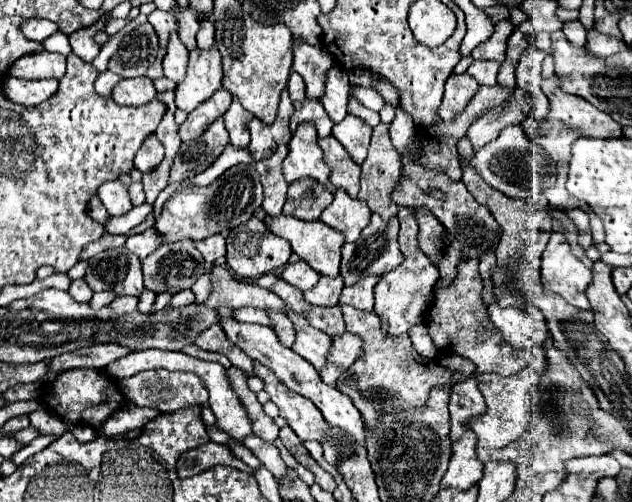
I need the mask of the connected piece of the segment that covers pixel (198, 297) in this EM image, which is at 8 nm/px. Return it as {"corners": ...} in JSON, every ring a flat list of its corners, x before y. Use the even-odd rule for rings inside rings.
{"corners":[[207,273,201,275,197,279,197,283,191,287,191,291,195,295,195,303,203,303,209,297,209,293,211,293,211,279,209,279,209,275]]}

